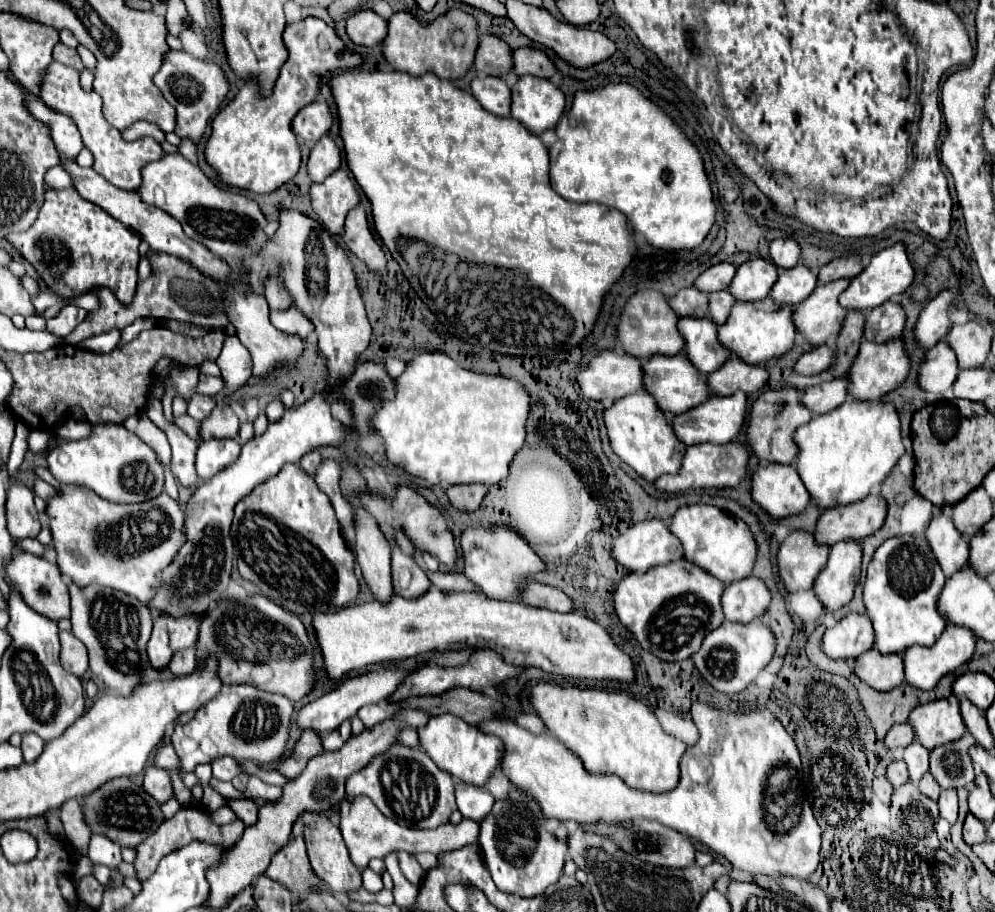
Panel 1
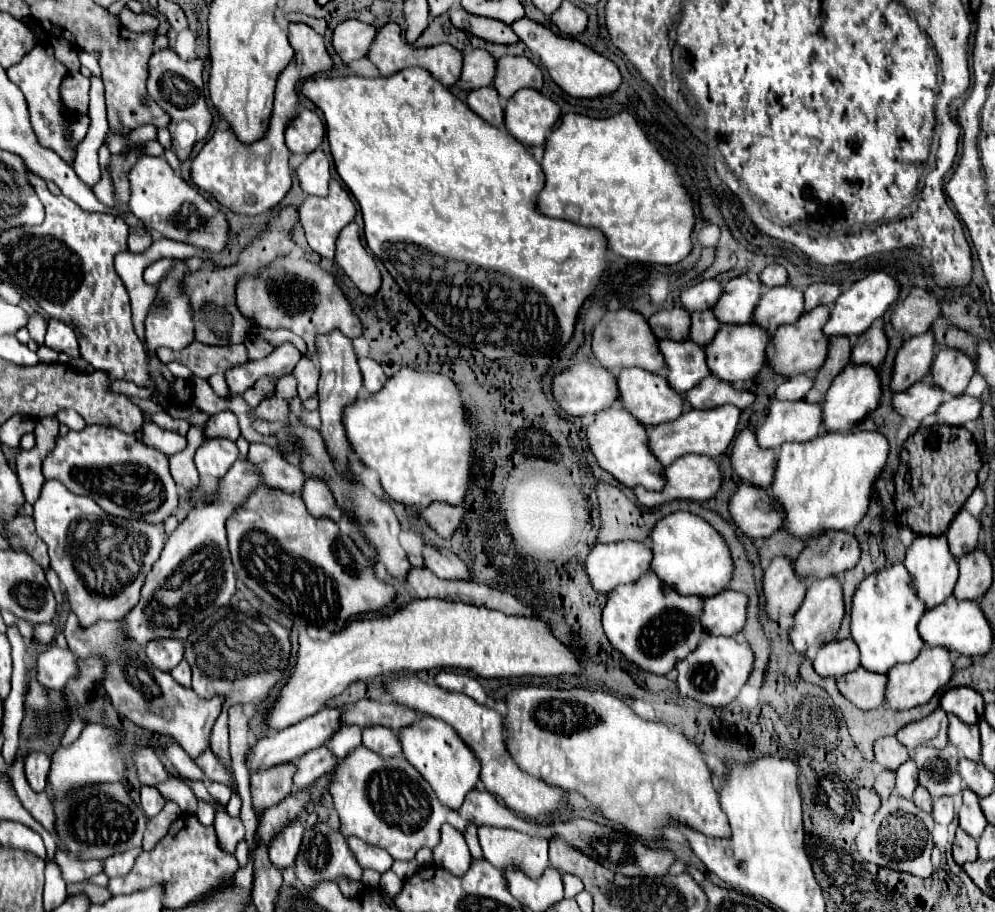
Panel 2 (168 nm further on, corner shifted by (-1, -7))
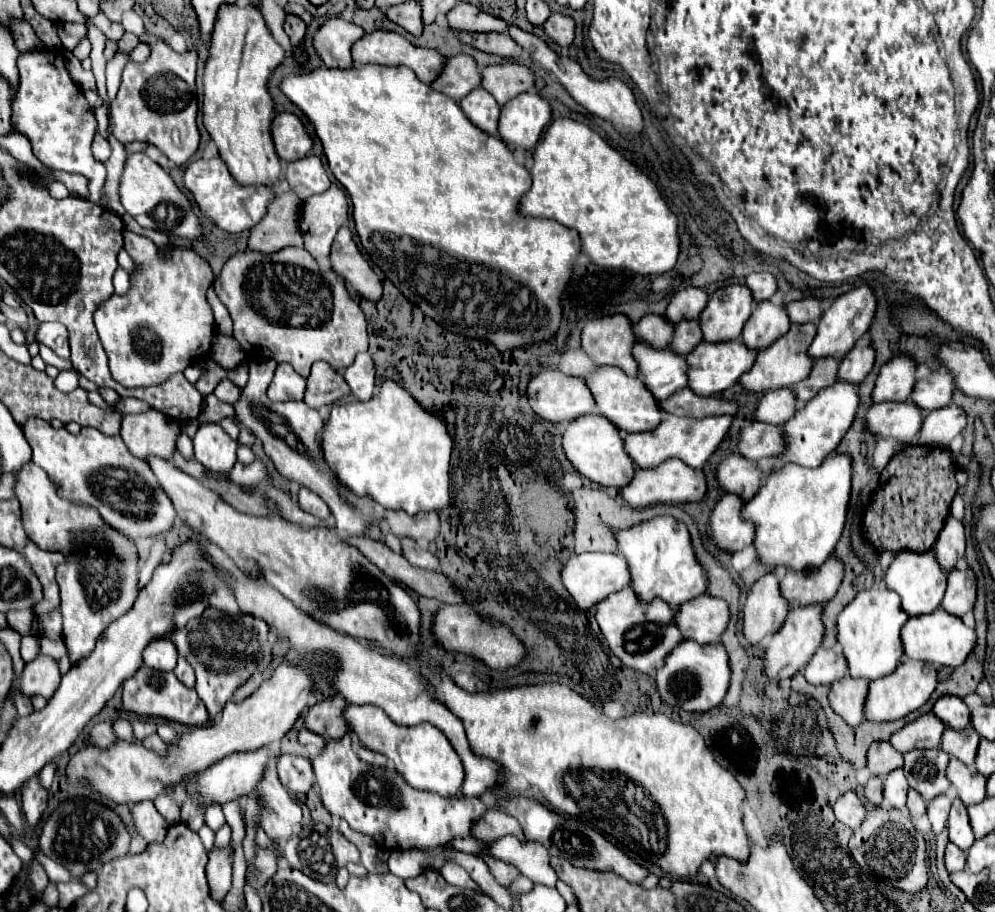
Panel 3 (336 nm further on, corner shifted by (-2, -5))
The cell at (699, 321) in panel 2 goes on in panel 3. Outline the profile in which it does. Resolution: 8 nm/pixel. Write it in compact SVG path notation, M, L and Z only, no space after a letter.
M686 320L686 322L676 324L676 334L674 334L674 340L672 340L670 348L674 348L674 352L686 356L702 340L704 340L702 338L702 328L698 326L698 320Z

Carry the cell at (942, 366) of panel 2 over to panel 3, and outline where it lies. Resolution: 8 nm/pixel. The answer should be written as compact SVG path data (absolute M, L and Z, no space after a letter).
M942 370L936 376L928 376L916 382L912 402L924 410L938 410L950 404L952 394L954 394L954 378L950 378L948 370Z

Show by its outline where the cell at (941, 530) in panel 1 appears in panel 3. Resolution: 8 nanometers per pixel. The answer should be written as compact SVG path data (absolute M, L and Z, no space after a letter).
M902 550L902 552L898 552L894 562L890 564L884 580L890 590L900 594L902 608L908 612L908 616L928 614L928 612L936 610L942 602L942 594L946 592L946 572L942 570L940 562L934 558L934 550L926 550L926 552Z

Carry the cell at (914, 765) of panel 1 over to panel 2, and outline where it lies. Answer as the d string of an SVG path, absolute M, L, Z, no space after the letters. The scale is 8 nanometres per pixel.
M909 758L895 770L895 790L903 798L911 798L915 786L917 786L917 768L913 764L913 758Z

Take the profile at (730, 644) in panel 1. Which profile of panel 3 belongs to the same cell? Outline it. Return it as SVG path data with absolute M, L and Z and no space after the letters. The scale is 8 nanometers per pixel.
M682 640L666 658L666 664L656 672L658 690L664 702L670 706L678 706L688 712L706 712L722 704L728 688L730 688L730 658L726 648L718 644L698 644L690 640Z

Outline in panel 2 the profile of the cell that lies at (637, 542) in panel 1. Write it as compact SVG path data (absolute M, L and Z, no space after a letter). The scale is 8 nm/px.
M633 540L595 544L585 560L585 572L595 592L609 594L619 584L629 584L649 572L649 550Z

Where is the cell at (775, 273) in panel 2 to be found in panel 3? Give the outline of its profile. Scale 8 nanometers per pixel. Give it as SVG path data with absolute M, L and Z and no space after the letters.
M756 272L746 278L746 286L752 290L754 300L766 300L776 292L778 282L770 272Z

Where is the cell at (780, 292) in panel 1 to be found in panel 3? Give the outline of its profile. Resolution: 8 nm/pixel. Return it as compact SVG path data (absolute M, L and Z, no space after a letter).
M756 302L752 316L744 324L742 340L746 346L762 350L770 346L776 338L786 334L790 330L790 318L786 314L786 306L766 302Z

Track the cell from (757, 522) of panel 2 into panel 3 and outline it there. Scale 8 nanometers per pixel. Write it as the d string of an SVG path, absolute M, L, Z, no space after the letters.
M724 494L710 516L710 534L716 546L728 552L738 552L754 542L754 526L742 522L742 498Z

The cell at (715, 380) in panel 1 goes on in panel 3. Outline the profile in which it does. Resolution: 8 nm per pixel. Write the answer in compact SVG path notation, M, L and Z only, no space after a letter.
M684 388L670 398L660 402L660 408L674 414L674 416L692 416L692 418L706 418L714 414L736 414L738 404L724 400L720 394L702 398L698 394L692 394L690 388Z

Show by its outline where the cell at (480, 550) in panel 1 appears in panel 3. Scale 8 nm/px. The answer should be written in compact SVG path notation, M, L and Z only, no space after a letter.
M402 538L402 550L404 550L404 558L412 566L426 568L426 570L436 570L440 566L440 558L428 550L418 548L418 544L412 538Z

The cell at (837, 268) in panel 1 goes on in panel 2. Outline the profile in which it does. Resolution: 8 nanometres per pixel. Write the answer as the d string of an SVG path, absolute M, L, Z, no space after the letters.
M811 284L803 292L803 298L805 298L803 310L809 312L809 310L821 306L821 304L829 306L839 298L839 294L841 294L841 286L835 286L835 284Z

